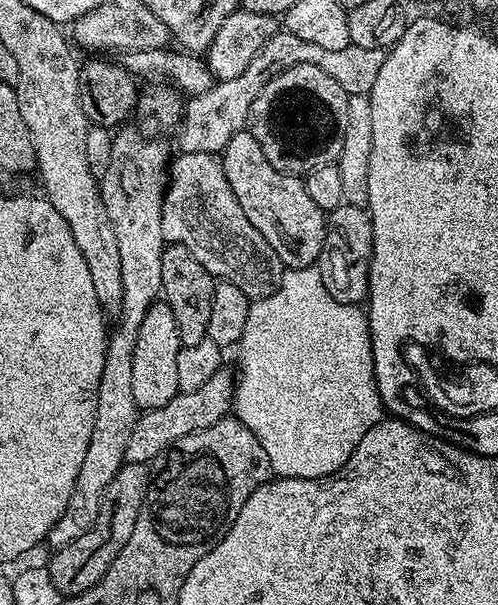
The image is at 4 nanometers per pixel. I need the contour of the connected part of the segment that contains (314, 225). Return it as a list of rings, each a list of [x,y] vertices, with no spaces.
[[[247,128],[229,140],[221,152],[221,161],[225,180],[229,180],[229,188],[233,188],[237,204],[241,204],[241,212],[245,212],[245,216],[249,216],[249,224],[253,224],[253,228],[257,228],[257,232],[269,240],[269,248],[277,252],[284,267],[296,270],[316,265],[323,250],[327,219],[324,210],[317,208],[309,192],[305,192],[302,177],[273,168],[273,164],[265,160],[261,144],[257,144]]]

